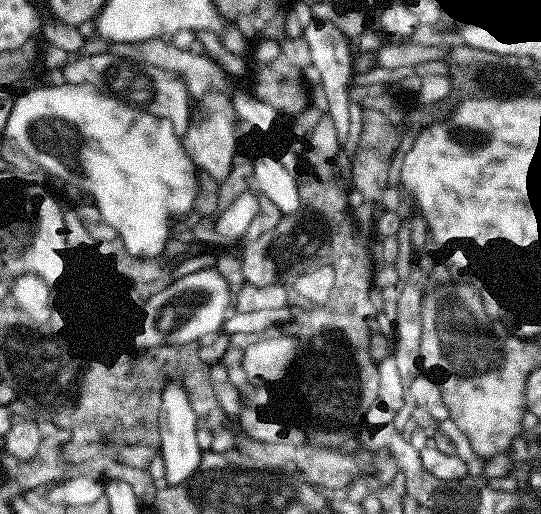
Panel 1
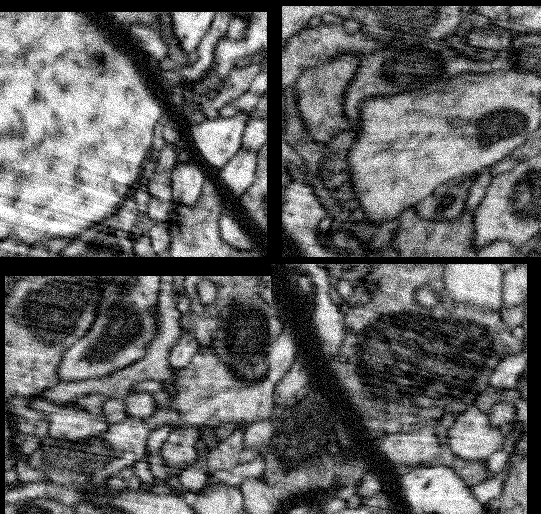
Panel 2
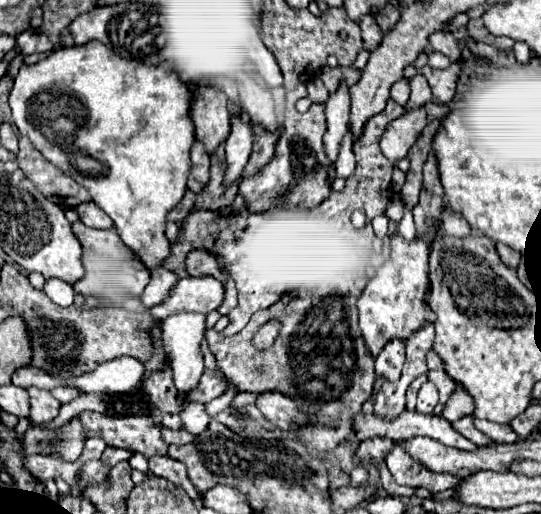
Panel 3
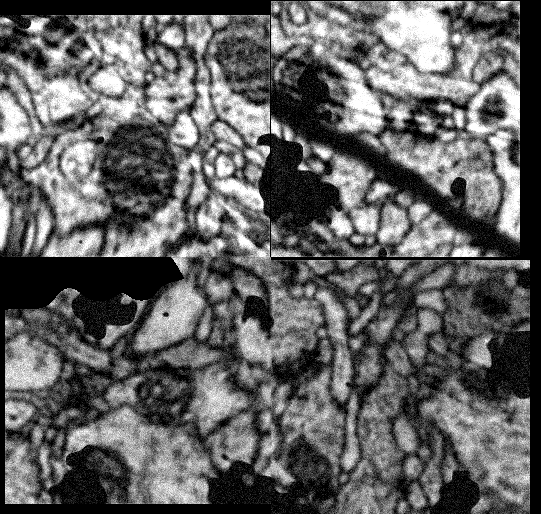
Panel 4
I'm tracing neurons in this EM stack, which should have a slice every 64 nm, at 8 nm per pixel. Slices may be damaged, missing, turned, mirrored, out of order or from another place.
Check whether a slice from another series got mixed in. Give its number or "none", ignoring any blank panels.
none

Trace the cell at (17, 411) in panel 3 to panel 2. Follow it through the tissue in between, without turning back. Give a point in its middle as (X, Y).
(502, 413)

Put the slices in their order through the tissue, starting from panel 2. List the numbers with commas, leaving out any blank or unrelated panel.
2, 1, 4, 3

